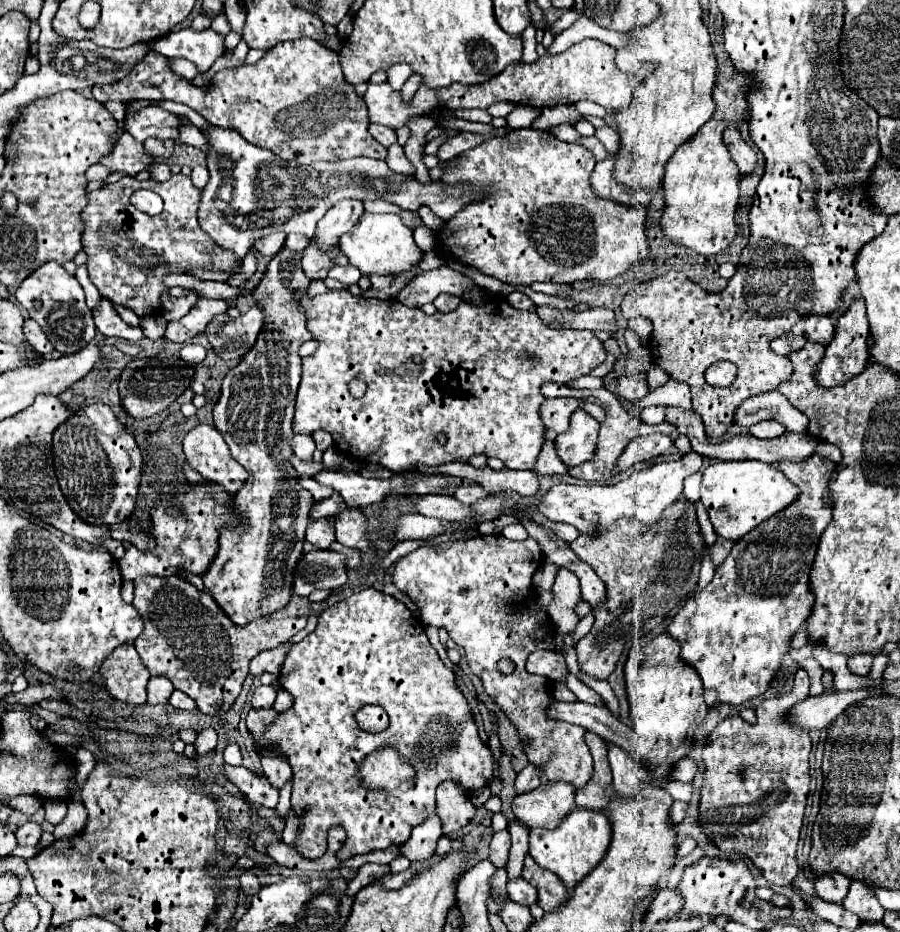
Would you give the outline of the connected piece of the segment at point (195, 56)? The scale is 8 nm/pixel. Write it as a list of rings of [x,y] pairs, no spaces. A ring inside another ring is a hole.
[[[188,26],[158,38],[152,48],[158,54],[178,54],[186,60],[192,60],[200,72],[206,72],[224,52],[224,36],[212,28],[194,30]]]

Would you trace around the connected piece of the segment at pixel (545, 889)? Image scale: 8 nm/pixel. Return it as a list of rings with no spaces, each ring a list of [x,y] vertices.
[[[530,854],[524,860],[522,876],[538,890],[538,904],[544,908],[544,912],[556,910],[566,900],[566,896],[568,896],[568,890],[562,884],[562,880],[554,872],[540,868],[530,858]]]

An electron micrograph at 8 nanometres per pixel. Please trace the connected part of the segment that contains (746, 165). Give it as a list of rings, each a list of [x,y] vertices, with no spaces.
[[[726,124],[726,130],[724,130],[724,144],[728,146],[734,162],[738,164],[742,176],[750,174],[756,166],[756,154],[752,150],[750,144],[746,144],[746,140],[740,136],[740,130],[738,126],[734,124]]]

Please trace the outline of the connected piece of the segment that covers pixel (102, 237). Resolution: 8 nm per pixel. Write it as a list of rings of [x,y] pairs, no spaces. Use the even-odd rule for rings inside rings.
[[[176,174],[166,182],[140,182],[124,176],[118,182],[90,192],[88,204],[80,214],[84,222],[82,244],[88,254],[90,280],[98,292],[114,304],[122,304],[144,318],[160,310],[162,292],[168,290],[164,278],[172,272],[184,274],[188,270],[202,268],[210,272],[230,272],[230,278],[240,274],[240,260],[234,258],[230,250],[214,246],[214,242],[210,242],[210,234],[198,226],[198,202],[200,190],[192,186],[188,176],[182,174]],[[140,188],[148,188],[162,196],[164,210],[158,216],[142,214],[128,204],[130,194]]]

